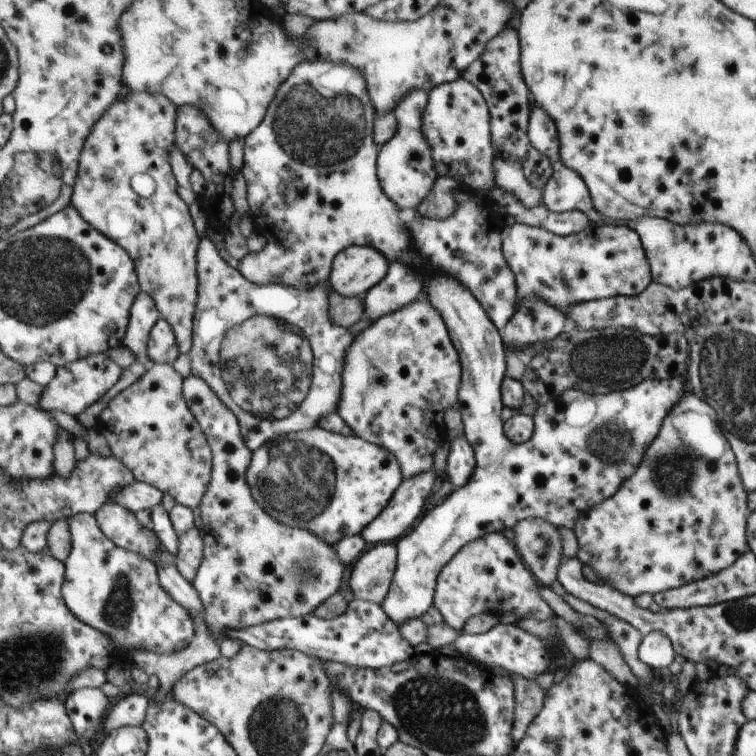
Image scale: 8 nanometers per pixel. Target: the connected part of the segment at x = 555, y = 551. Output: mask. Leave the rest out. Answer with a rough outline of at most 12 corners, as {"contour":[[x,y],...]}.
{"contour":[[542,518],[514,528],[514,542],[540,585],[557,580],[558,528]]}

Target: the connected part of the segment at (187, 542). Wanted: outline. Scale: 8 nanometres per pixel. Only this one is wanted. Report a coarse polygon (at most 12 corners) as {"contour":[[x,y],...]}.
{"contour":[[198,528],[181,535],[177,568],[196,581],[205,558]]}

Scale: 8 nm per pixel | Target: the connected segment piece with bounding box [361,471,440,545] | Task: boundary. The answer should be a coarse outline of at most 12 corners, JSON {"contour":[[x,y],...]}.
{"contour":[[434,471],[404,479],[364,528],[364,541],[398,541],[439,486]]}

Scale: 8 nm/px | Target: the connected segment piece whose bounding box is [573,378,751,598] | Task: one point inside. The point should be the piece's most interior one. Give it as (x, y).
(682, 516)

